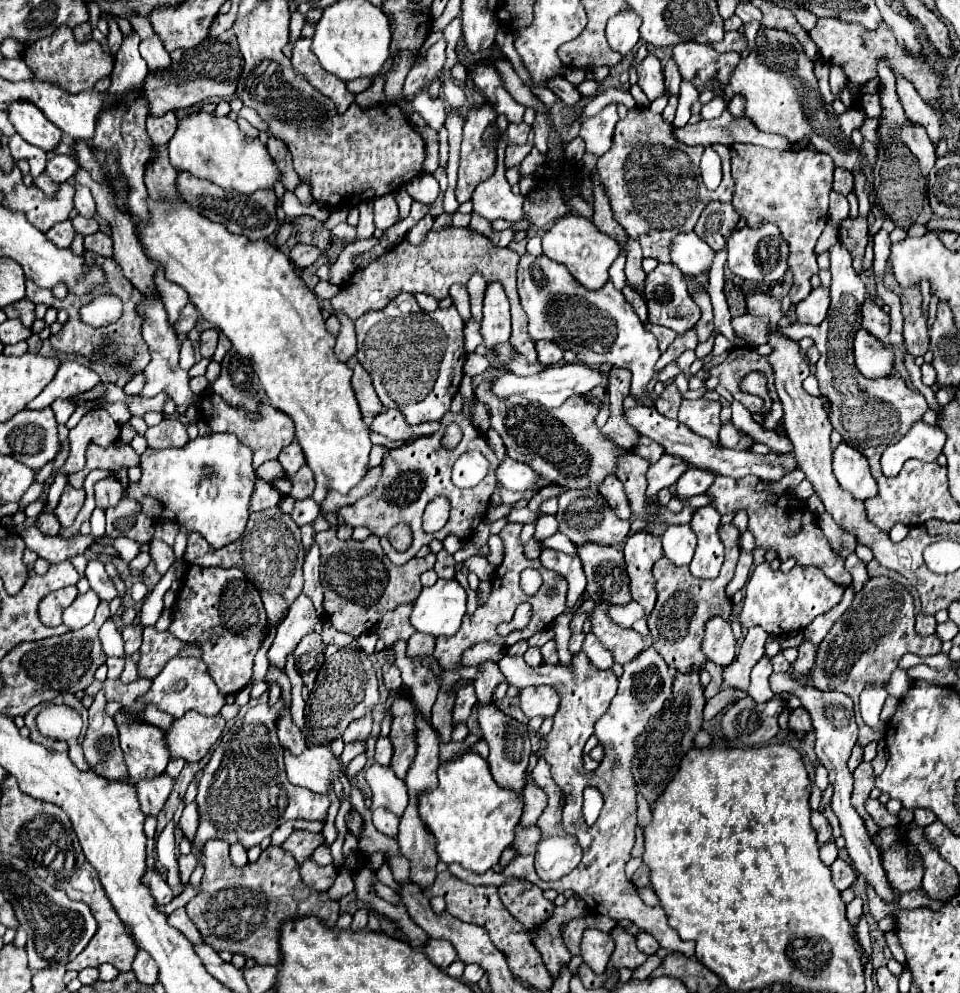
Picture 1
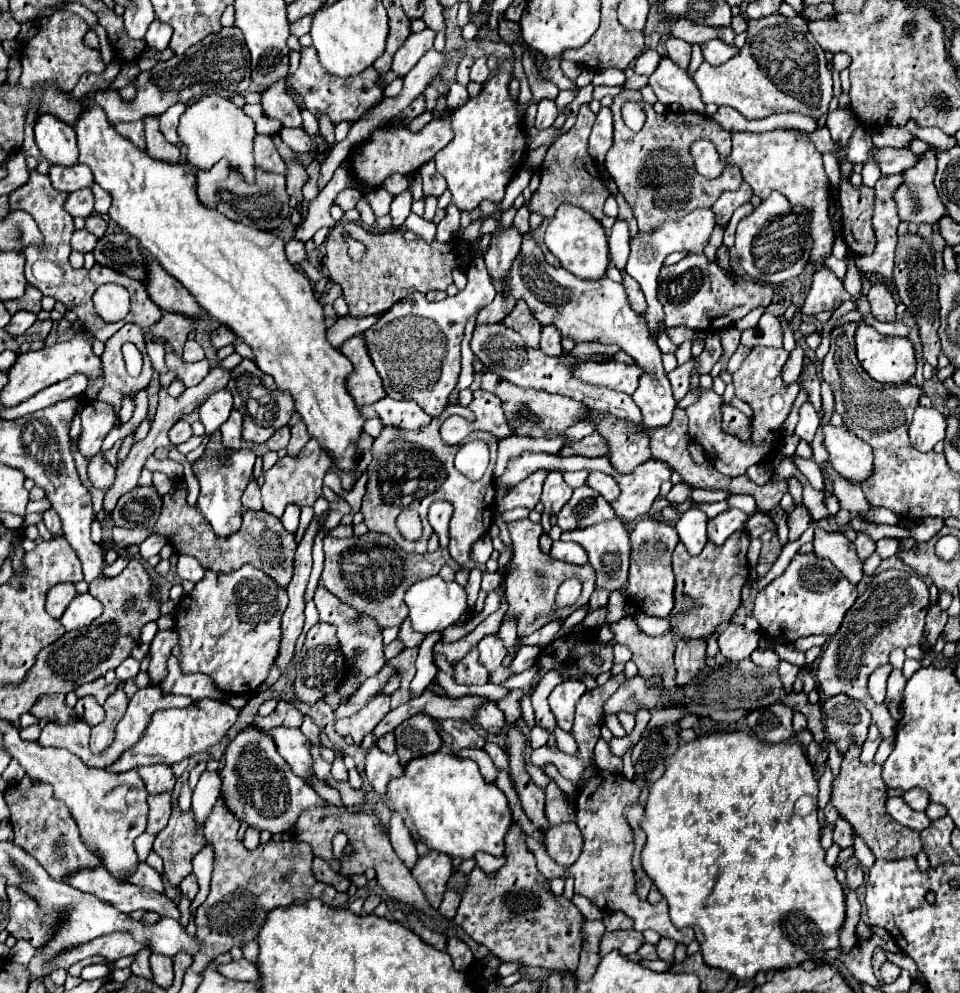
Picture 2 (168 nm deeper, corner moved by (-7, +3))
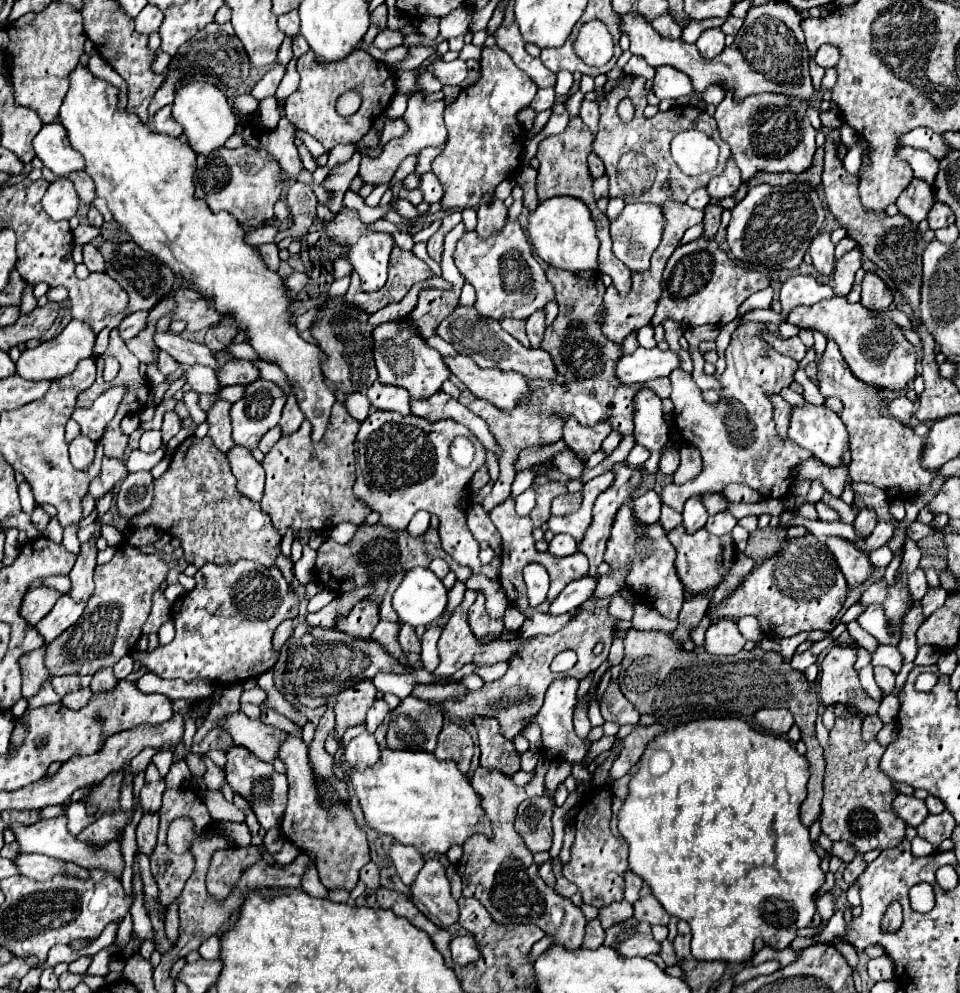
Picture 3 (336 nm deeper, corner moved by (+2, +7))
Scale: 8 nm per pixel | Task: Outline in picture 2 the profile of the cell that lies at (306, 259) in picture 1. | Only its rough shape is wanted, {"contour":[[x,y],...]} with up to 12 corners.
{"contour":[[289,240],[285,246],[293,266],[307,260],[307,250],[301,240]]}

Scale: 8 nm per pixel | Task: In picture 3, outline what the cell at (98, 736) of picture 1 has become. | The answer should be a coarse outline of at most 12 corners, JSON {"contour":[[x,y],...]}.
{"contour":[[102,668],[92,676],[90,690],[104,692],[116,686],[112,668]]}

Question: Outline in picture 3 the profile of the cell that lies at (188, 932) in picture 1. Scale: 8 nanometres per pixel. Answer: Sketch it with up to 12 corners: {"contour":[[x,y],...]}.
{"contour":[[20,854],[22,876],[50,880],[56,874],[88,876],[78,864],[44,854]]}

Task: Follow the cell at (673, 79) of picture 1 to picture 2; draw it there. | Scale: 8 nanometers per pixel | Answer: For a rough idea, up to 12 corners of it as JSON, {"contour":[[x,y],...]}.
{"contour":[[679,38],[667,40],[667,56],[687,68],[691,44]]}

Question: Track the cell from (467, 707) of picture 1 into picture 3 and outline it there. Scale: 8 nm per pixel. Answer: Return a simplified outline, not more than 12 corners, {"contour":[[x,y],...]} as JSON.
{"contour":[[474,590],[450,614],[438,640],[436,678],[448,678],[470,662],[504,662],[526,640],[478,644],[466,612]]}

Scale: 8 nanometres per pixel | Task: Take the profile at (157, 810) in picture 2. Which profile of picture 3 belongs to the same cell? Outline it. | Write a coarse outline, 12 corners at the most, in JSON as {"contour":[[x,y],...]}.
{"contour":[[144,814],[138,828],[138,852],[150,856],[158,838],[158,816]]}

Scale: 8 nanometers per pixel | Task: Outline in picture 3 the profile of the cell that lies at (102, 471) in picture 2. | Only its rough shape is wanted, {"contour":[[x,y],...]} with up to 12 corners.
{"contour":[[88,436],[70,442],[70,460],[78,470],[94,460],[94,442]]}

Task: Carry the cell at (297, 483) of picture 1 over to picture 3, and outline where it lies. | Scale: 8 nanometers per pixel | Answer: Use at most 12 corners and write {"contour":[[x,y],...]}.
{"contour":[[344,404],[320,442],[304,420],[264,456],[260,504],[280,536],[364,524],[352,492],[360,422]]}

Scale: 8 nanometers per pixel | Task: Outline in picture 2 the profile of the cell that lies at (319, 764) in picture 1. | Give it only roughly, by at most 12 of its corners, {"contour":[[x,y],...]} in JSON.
{"contour":[[273,728],[277,750],[291,770],[315,784],[313,744],[295,728]]}

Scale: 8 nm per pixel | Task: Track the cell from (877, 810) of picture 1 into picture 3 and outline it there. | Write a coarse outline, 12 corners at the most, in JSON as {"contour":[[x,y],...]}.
{"contour":[[898,794],[894,812],[910,826],[918,826],[928,808],[924,800]]}

